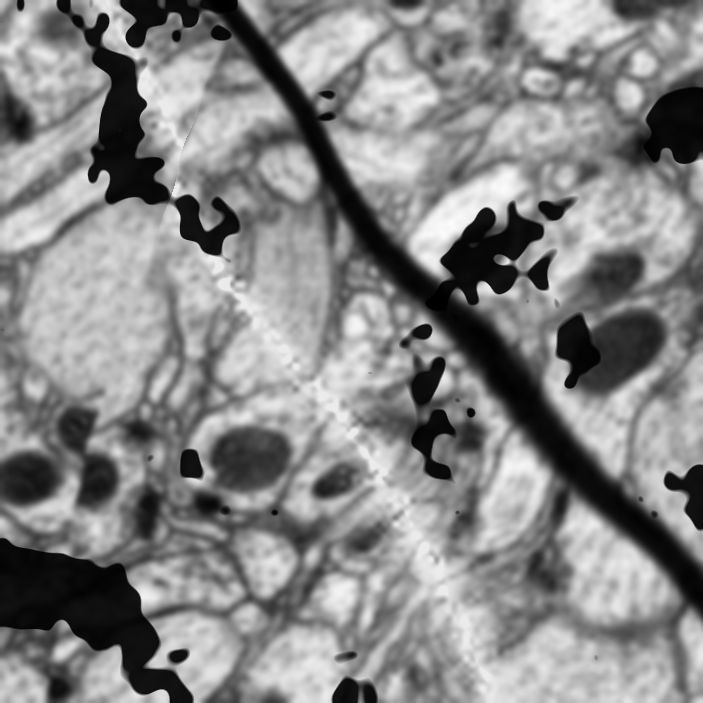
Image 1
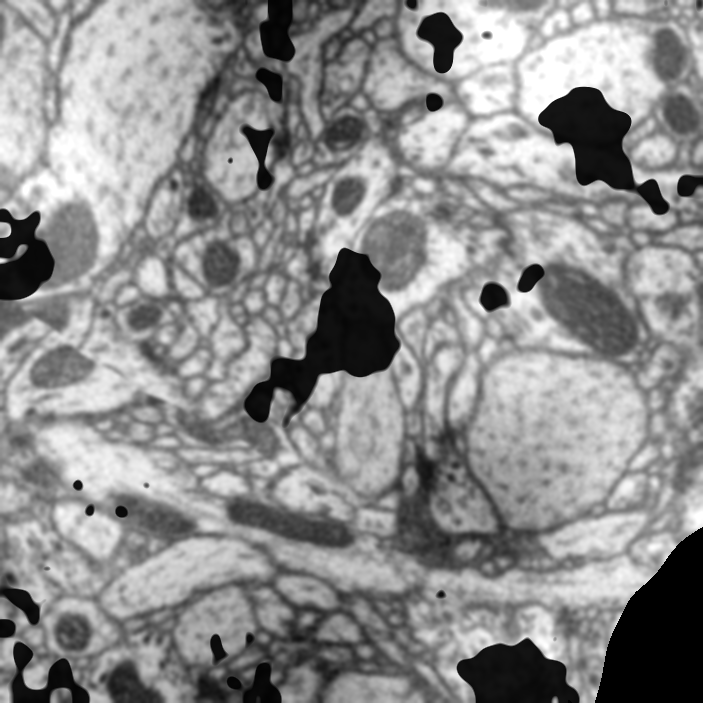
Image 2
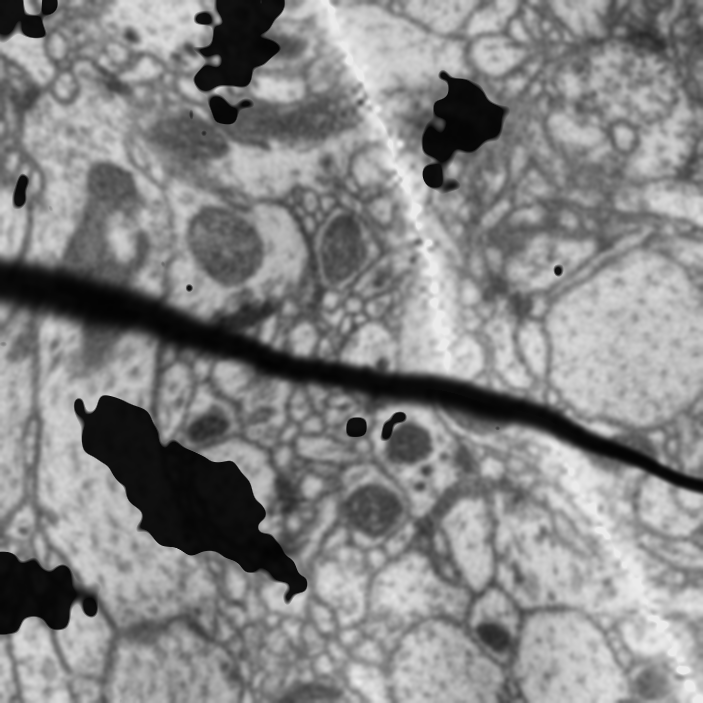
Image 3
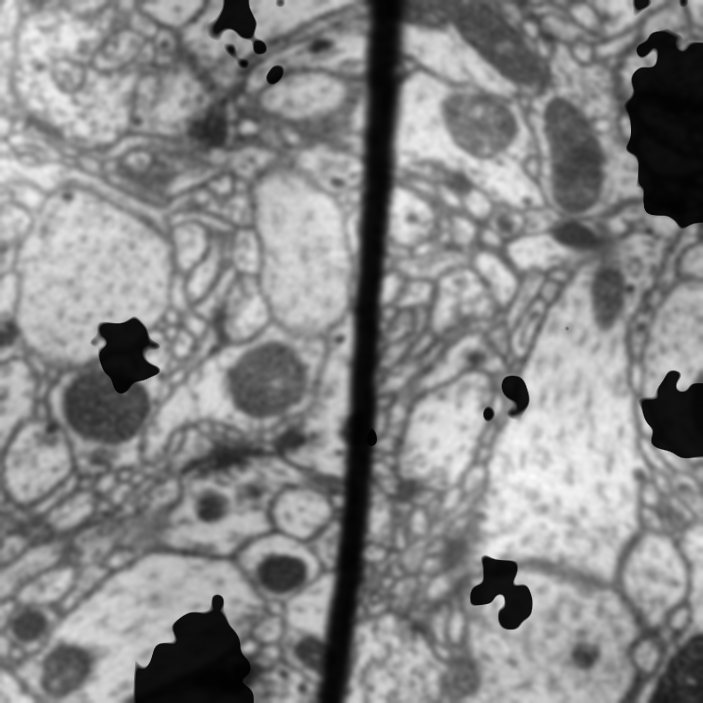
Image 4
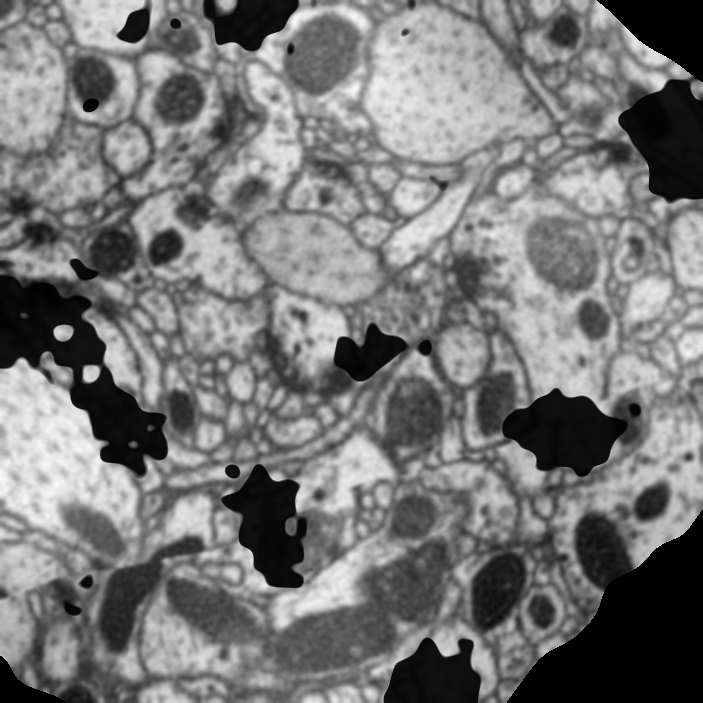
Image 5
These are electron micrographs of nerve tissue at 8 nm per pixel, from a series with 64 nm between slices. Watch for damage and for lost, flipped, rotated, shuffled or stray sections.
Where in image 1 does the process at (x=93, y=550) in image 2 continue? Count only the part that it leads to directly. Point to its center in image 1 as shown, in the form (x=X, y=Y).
(x=392, y=94)

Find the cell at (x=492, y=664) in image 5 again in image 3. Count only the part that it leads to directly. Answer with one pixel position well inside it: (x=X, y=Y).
(x=158, y=13)

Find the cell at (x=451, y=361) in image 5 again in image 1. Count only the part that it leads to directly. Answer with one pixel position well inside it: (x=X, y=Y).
(x=294, y=170)

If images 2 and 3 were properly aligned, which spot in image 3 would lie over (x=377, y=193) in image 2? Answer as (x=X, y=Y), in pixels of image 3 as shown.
(x=445, y=444)

